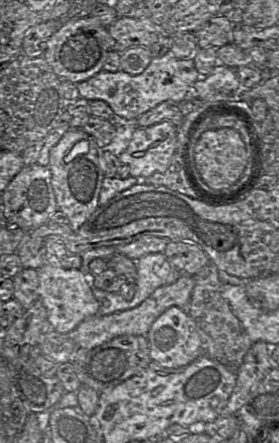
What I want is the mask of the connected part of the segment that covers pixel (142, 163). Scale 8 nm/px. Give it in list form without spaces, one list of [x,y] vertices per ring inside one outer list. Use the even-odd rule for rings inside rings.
[[[160,122],[148,127],[137,127],[127,149],[118,156],[121,164],[129,167],[135,178],[147,178],[154,173],[164,173],[170,166],[177,151],[177,128],[171,122]]]

